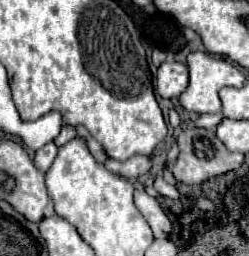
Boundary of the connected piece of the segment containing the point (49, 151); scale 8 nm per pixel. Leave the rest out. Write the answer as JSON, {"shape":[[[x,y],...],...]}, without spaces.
{"shape":[[[50,142],[50,144],[42,146],[40,150],[36,150],[34,164],[36,164],[42,172],[46,172],[46,170],[52,166],[52,162],[54,162],[56,154],[58,154],[58,148],[56,148],[56,144],[54,144],[54,142]]]}

